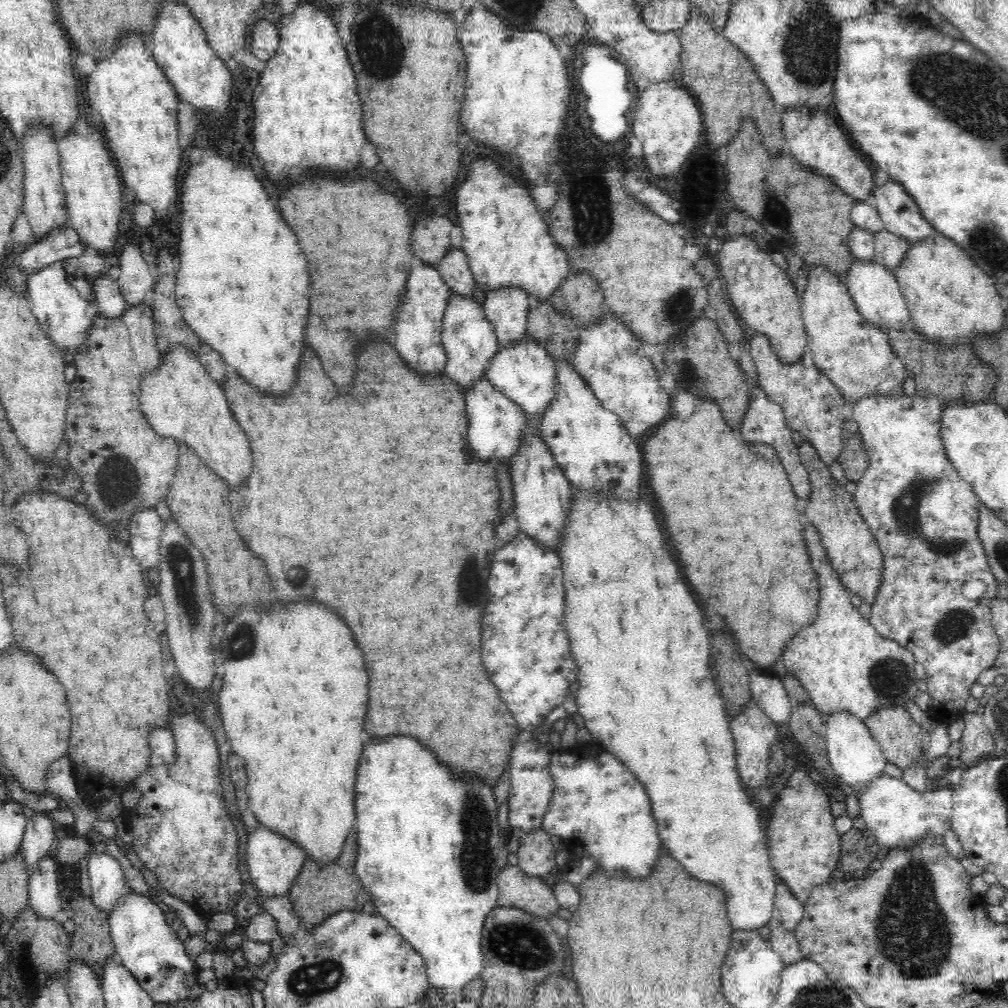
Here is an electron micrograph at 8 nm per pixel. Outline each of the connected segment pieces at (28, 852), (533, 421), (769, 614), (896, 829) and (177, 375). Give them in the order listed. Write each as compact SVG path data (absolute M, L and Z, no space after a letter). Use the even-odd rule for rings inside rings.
M34 812L34 816L30 816L24 828L21 849L23 850L24 861L28 865L28 869L50 853L52 845L56 844L55 822L47 812Z
M525 413L521 439L509 456L508 466L519 530L532 535L536 541L554 550L559 543L561 526L564 519L567 519L572 490L563 468L554 459L552 449L548 447L548 443L540 433L540 418L534 413Z
M710 400L703 401L688 420L680 420L680 416L674 414L644 442L642 456L648 466L650 488L662 508L666 526L670 526L668 534L672 542L678 542L676 550L680 562L698 596L728 620L740 653L761 669L774 667L789 638L816 617L820 592L818 575L812 568L804 542L804 528L798 520L800 512L794 506L796 496L776 449L770 444L738 440L726 424L720 406Z
M885 771L866 781L856 792L858 806L866 827L876 834L878 842L888 848L910 848L924 834L943 835L951 829L953 812L952 786L924 792L908 786L904 779L892 778Z
M186 346L168 348L168 352L161 353L160 364L156 368L144 370L139 374L139 391L141 411L156 433L164 437L174 437L177 444L190 445L205 464L211 466L220 477L226 478L230 484L240 484L240 480L248 476L248 468L252 466L250 442L230 412L224 389L206 372L195 352Z

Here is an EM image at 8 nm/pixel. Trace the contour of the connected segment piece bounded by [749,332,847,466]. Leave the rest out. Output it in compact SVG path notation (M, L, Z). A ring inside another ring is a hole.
M760 332L754 334L749 344L750 355L758 371L758 382L773 402L783 406L784 417L790 430L808 439L828 466L836 462L842 450L841 430L845 421L843 410L847 404L843 392L819 366L815 364L806 366L804 358L800 357L794 364L781 362L766 334Z

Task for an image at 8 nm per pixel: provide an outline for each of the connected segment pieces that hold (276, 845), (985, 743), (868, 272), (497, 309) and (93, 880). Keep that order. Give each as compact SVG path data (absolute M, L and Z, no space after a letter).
M258 824L248 838L248 868L250 878L262 896L272 894L288 894L292 882L300 874L300 869L307 857L302 846L288 840L286 836L274 832L272 828Z
M965 710L962 717L965 728L959 740L961 752L957 763L965 767L968 763L976 763L981 756L994 754L995 740L982 715Z
M853 257L844 279L856 307L874 325L878 325L885 332L888 327L904 329L910 326L909 310L904 295L900 292L895 271L886 267L884 263L876 261L875 258L858 259L858 257Z
M508 285L486 291L483 309L492 323L500 346L520 340L527 331L528 298L530 294L522 287Z
M98 852L98 854L90 854L88 858L88 876L90 877L91 894L90 897L96 906L108 912L114 901L128 890L128 882L124 879L124 872L120 863L110 854Z

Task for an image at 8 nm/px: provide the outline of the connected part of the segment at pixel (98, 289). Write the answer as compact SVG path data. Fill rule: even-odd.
M108 272L100 273L90 281L93 288L92 299L97 303L100 313L108 317L117 317L126 306L118 283L108 275Z

